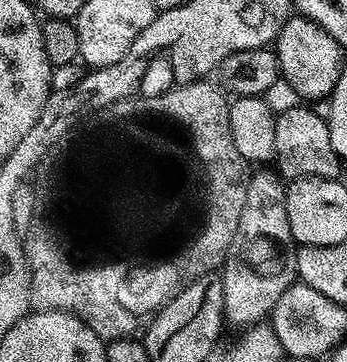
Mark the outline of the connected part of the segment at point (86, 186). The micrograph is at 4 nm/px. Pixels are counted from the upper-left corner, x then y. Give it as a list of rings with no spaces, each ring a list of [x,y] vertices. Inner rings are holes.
[[[209,80],[183,82],[170,85],[170,90],[153,94],[150,98],[134,96],[110,106],[104,105],[84,120],[78,121],[60,143],[53,147],[51,157],[43,166],[43,170],[46,170],[45,198],[49,203],[40,207],[35,233],[27,242],[29,305],[34,311],[75,316],[102,340],[127,338],[131,334],[129,318],[121,314],[121,306],[129,314],[152,316],[171,300],[175,300],[175,296],[179,296],[187,284],[199,280],[205,274],[214,273],[224,263],[235,240],[235,228],[239,228],[239,216],[243,216],[243,204],[247,200],[247,163],[239,156],[235,140],[231,140],[230,99],[214,86]]]

